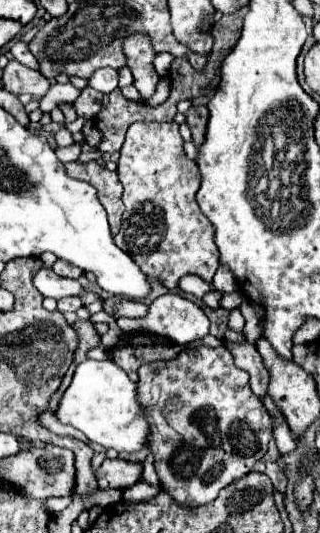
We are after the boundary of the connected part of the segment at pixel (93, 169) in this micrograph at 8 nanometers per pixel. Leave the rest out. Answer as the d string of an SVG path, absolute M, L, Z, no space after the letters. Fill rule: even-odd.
M89 161L89 163L67 163L65 165L67 175L87 181L91 183L97 193L99 193L99 201L103 203L107 215L109 215L109 223L113 233L119 231L121 227L121 215L123 215L123 201L121 201L121 183L117 179L117 173L109 171L107 167L103 167L97 161Z

